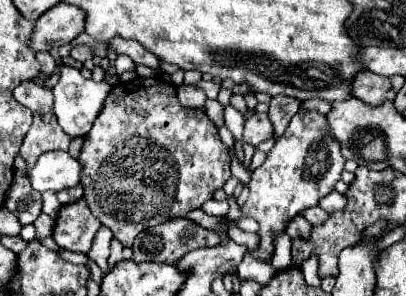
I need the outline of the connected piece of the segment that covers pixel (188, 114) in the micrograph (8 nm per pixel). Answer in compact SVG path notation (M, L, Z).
M137 77L129 83L117 83L105 99L105 107L95 119L91 133L85 137L79 161L85 165L81 185L85 189L83 199L87 203L79 199L61 207L53 229L55 243L75 253L87 253L91 249L91 241L101 227L99 221L109 227L125 247L131 247L133 239L143 229L175 217L185 217L199 209L207 199L213 199L213 193L231 177L231 155L223 145L217 127L207 119L205 111L181 107L175 85L167 83L163 77Z

